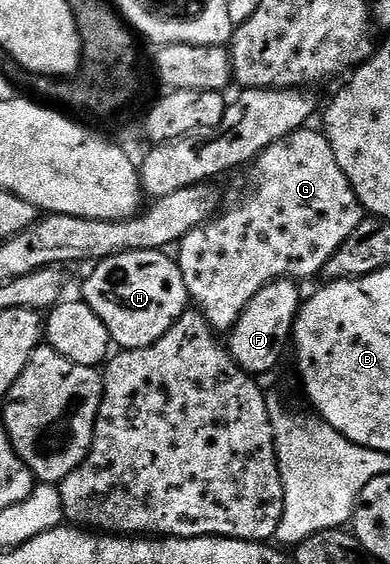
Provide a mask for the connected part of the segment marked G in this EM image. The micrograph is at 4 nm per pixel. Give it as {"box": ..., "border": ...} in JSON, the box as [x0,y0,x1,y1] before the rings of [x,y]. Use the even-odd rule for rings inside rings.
{"box":[175,129,363,333],"border":[[[302,129],[291,133],[287,137],[275,141],[275,145],[263,149],[263,153],[258,155],[248,168],[248,171],[250,170],[250,181],[257,184],[255,184],[230,211],[222,210],[220,213],[214,215],[212,219],[207,220],[203,225],[199,225],[195,229],[188,231],[185,236],[181,238],[180,244],[176,248],[175,258],[179,269],[183,273],[183,281],[187,285],[187,293],[189,294],[192,306],[201,312],[201,315],[213,326],[214,331],[218,333],[228,333],[232,331],[233,326],[239,321],[243,309],[251,301],[251,297],[255,297],[255,293],[259,293],[259,289],[263,289],[267,286],[272,279],[302,281],[301,279],[309,279],[312,275],[315,275],[315,277],[320,276],[323,265],[327,265],[331,253],[335,253],[335,249],[339,249],[339,245],[343,245],[343,241],[347,241],[347,237],[351,237],[351,233],[355,233],[355,229],[361,223],[363,218],[361,202],[355,193],[355,189],[351,189],[351,181],[347,181],[343,169],[339,169],[339,161],[335,161],[335,153],[331,149],[329,138],[320,130],[309,130],[310,129]]]}

